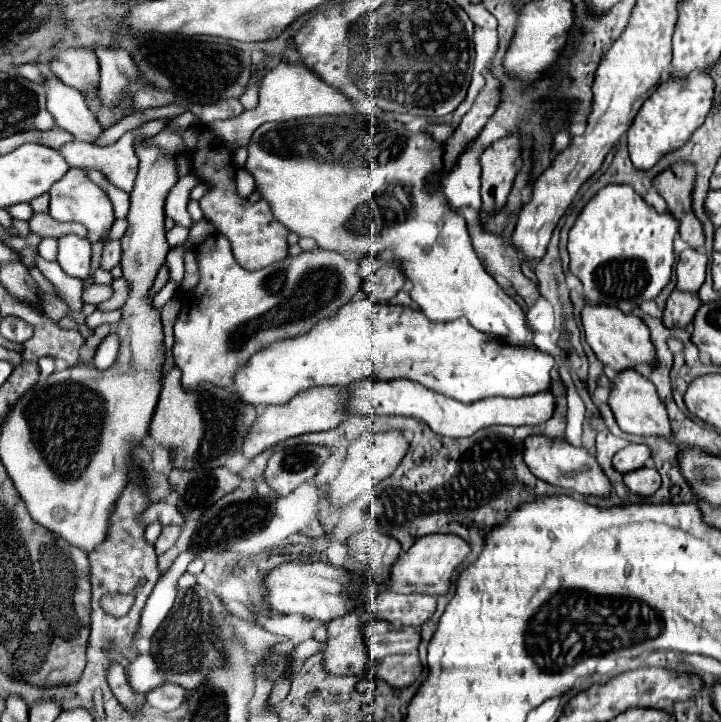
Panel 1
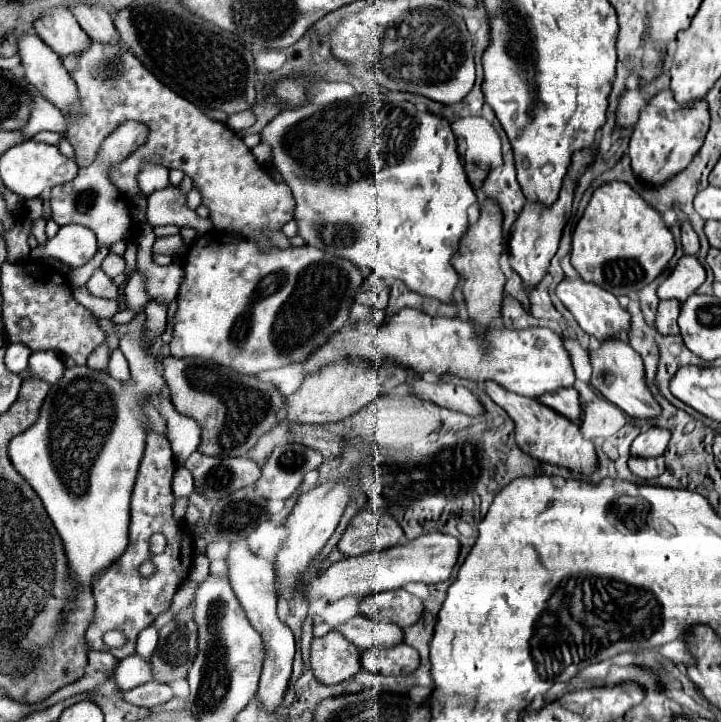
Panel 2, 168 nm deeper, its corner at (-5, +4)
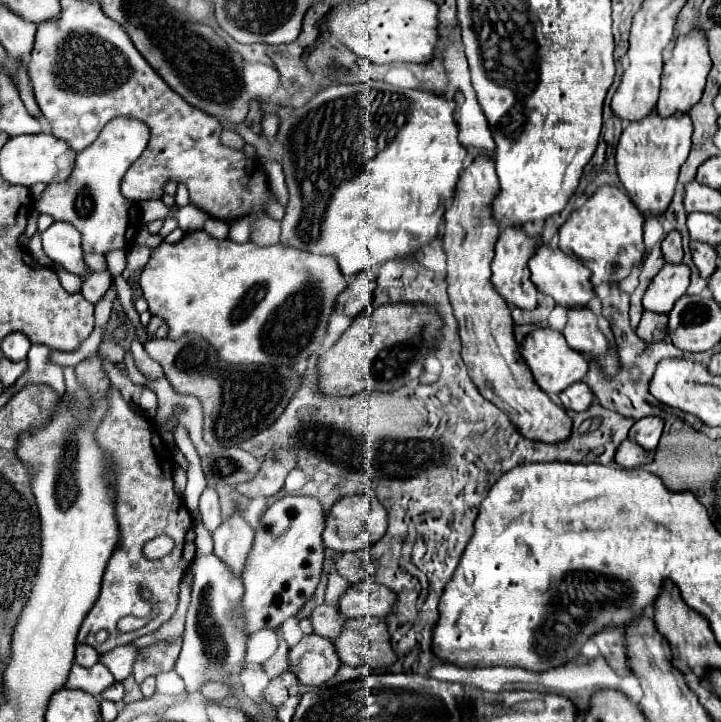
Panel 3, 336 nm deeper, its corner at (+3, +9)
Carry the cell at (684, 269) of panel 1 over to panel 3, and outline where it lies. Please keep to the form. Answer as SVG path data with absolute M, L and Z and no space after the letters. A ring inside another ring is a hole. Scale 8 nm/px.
M666 263L646 289L642 305L646 311L670 313L674 303L686 293L688 285L690 285L690 269L682 263L678 265Z

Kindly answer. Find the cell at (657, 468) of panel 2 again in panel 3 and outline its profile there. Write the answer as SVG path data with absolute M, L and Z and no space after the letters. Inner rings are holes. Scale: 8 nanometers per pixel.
M626 439L620 443L620 447L616 449L616 463L620 467L626 467L626 469L632 469L632 467L640 467L644 463L648 463L652 459L652 453L642 449L638 443Z

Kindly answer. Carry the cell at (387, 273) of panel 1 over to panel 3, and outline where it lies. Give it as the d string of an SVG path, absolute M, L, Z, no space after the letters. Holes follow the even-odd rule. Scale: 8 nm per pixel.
M368 269L368 271L358 273L356 279L352 283L348 283L348 287L338 295L336 311L340 313L340 309L342 309L344 315L356 317L358 313L362 313L368 307L374 289L376 289L376 275L374 275L374 271Z

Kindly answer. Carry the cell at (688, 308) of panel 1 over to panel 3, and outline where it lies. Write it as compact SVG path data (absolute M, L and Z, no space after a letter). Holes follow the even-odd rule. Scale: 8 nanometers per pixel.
M644 311L642 321L640 321L638 329L636 329L636 335L642 341L648 341L648 343L666 339L666 315Z

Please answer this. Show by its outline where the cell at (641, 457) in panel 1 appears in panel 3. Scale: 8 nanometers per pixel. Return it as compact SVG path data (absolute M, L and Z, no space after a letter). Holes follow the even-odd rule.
M642 417L632 425L630 439L634 439L644 449L652 451L652 449L656 449L658 441L660 441L662 427L664 427L664 421L660 417Z

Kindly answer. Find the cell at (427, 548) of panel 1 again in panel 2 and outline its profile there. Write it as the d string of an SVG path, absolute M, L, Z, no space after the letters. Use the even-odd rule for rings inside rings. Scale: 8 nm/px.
M428 532L404 546L394 546L388 550L370 552L364 556L354 556L354 558L344 558L340 562L334 562L316 578L312 578L302 594L306 596L308 602L314 600L336 602L346 596L366 598L376 592L398 590L410 582L424 582L424 584L446 582L458 560L458 552L460 552L460 542L454 536L442 532Z

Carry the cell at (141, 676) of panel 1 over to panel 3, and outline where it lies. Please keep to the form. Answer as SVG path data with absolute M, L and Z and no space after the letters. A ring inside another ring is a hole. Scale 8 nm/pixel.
M74 663L64 687L66 687L66 689L82 689L82 691L88 691L88 693L92 693L94 697L98 697L98 695L100 695L104 689L108 689L112 683L116 683L116 679L114 679L114 675L110 673L110 669L104 667L102 663L96 663L92 669Z

